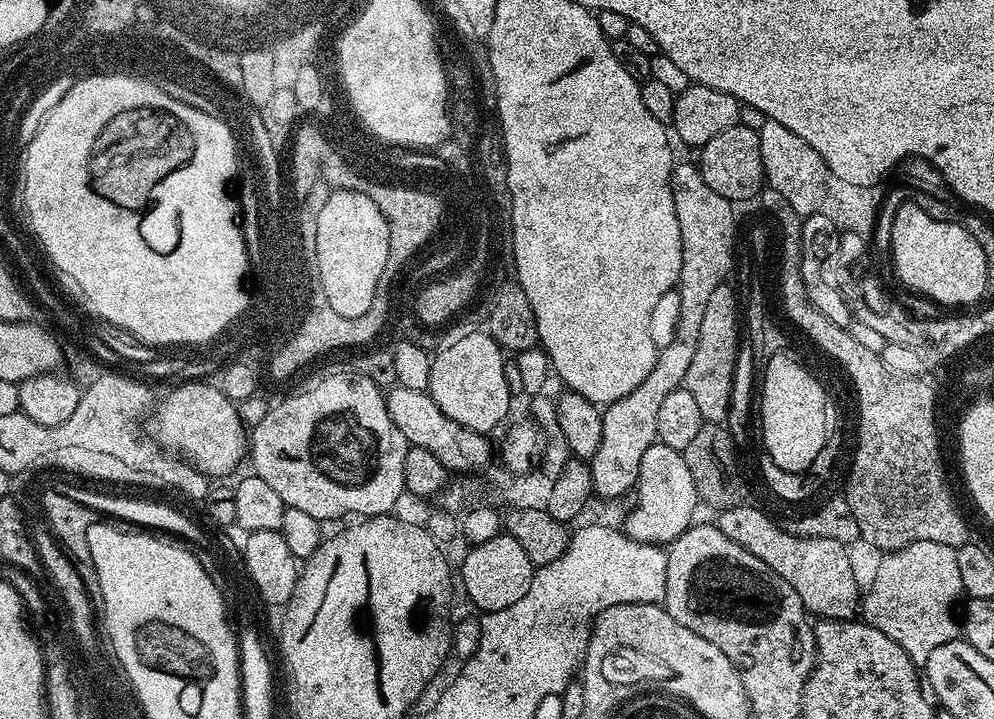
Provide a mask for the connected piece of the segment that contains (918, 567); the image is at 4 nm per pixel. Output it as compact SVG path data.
M914 542L910 546L883 555L876 580L863 595L862 618L865 623L898 642L908 656L918 666L922 666L936 646L959 639L962 628L957 615L955 618L951 610L958 598L957 595L962 593L956 549L938 542Z

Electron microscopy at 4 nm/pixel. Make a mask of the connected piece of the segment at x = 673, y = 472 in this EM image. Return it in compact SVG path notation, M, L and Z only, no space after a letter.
M659 442L650 446L642 458L640 479L635 487L638 504L635 511L629 511L628 521L622 524L623 531L643 544L671 545L672 541L693 523L698 497L694 478L690 478L690 469L684 461L683 452Z

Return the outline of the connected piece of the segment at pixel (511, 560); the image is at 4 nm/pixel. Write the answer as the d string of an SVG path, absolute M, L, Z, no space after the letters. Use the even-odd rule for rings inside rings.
M501 534L490 538L490 542L471 545L467 549L464 561L458 568L458 580L464 583L464 592L472 599L472 604L480 608L481 613L494 610L506 610L506 606L514 606L526 590L530 590L534 565L522 550L522 542L518 542L512 536Z

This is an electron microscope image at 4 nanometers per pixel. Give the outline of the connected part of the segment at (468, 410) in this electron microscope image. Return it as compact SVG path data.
M487 331L468 332L432 356L427 393L438 402L438 410L446 418L454 418L454 422L475 432L492 434L514 403L512 391L506 386L505 359L504 349L497 346Z

